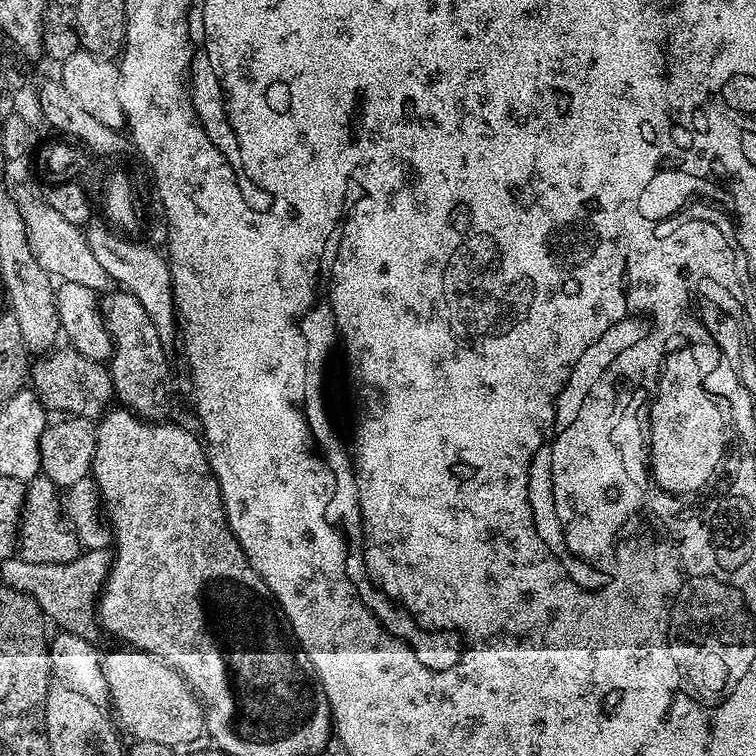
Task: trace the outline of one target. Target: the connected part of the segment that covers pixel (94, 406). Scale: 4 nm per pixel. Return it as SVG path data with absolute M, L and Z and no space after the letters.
M71 346L57 347L40 357L32 368L32 388L38 400L50 411L64 410L66 414L99 419L113 399L112 374L109 367L97 360L89 360Z

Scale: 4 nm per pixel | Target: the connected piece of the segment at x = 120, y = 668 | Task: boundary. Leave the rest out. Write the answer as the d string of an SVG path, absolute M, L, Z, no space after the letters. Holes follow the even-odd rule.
M123 650L124 652L104 652L100 657L102 673L105 674L106 685L109 686L110 708L116 711L115 719L120 719L119 727L132 735L133 741L145 740L146 742L162 742L174 750L179 749L179 744L195 745L196 739L204 732L204 713L199 700L192 694L191 688L185 684L184 679L178 675L163 660L159 660L149 652ZM148 715L144 724L148 728L140 728L140 716Z

